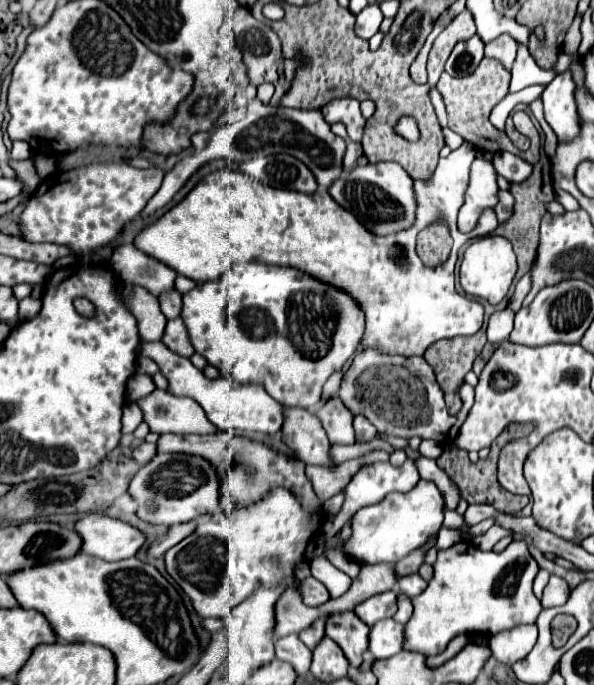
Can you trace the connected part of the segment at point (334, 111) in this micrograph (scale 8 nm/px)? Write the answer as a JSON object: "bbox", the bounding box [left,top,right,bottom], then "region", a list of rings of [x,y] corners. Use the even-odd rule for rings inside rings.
{"bbox":[321,98,365,142],"region":[[[343,98],[343,100],[331,100],[321,108],[325,120],[329,124],[343,122],[347,126],[349,138],[353,142],[361,142],[363,138],[363,128],[365,128],[365,118],[361,116],[359,102],[353,98]]]}

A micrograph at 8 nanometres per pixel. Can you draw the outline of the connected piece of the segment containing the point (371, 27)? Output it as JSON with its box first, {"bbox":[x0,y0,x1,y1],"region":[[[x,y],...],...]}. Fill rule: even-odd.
{"bbox":[359,4,383,40],"region":[[[369,4],[359,12],[359,36],[369,40],[379,30],[381,22],[383,22],[383,12],[379,4]]]}

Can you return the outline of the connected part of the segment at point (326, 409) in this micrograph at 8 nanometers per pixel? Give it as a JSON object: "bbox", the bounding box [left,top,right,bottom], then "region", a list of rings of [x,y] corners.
{"bbox":[315,398,355,444],"region":[[[331,398],[329,402],[323,402],[321,408],[315,410],[315,414],[321,420],[321,426],[325,428],[331,444],[353,444],[355,442],[353,414],[343,406],[339,398]]]}

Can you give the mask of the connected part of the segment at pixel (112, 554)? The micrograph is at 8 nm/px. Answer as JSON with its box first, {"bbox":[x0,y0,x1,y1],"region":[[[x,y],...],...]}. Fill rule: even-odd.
{"bbox":[75,514,145,560],"region":[[[103,514],[81,518],[75,524],[75,530],[83,538],[81,552],[101,560],[133,558],[145,544],[145,534],[139,528]]]}

